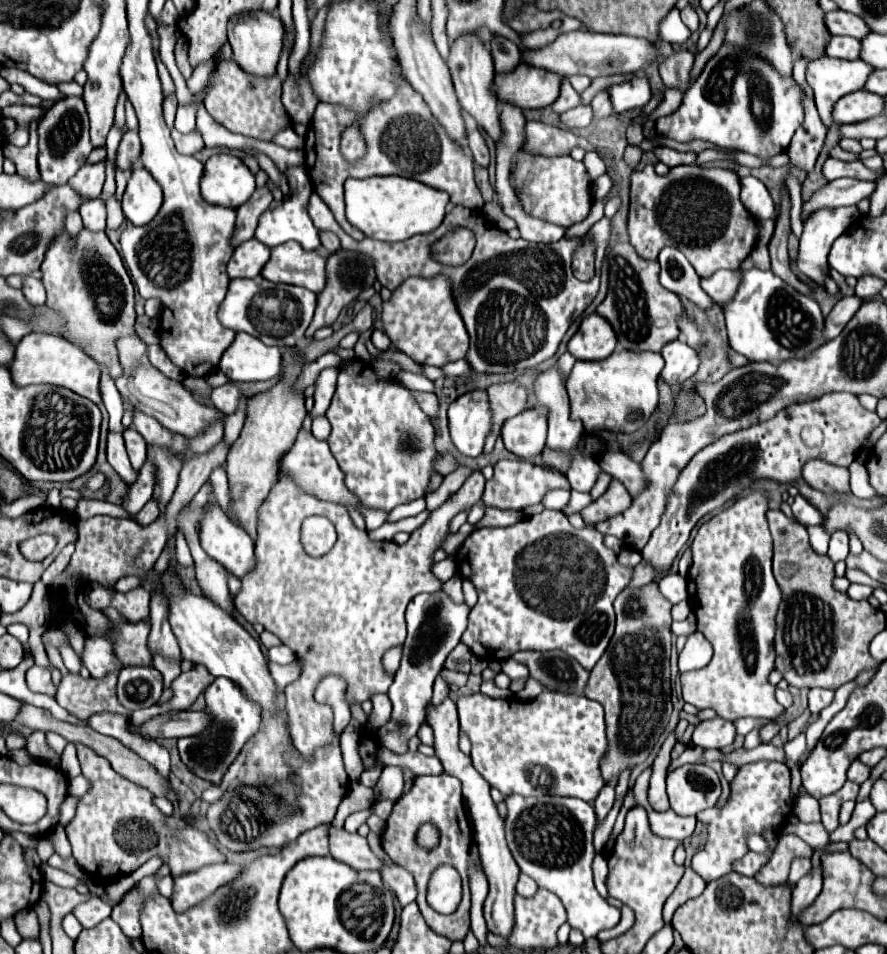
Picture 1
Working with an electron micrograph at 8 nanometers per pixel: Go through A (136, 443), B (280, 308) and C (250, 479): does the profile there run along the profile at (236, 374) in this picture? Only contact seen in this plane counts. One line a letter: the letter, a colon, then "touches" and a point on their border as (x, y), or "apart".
A: apart
B: touches (260, 339)
C: touches (281, 366)

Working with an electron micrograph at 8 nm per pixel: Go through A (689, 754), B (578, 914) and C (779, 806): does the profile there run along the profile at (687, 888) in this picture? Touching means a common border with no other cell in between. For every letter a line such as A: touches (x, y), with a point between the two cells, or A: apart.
A: apart
B: apart
C: touches (697, 874)

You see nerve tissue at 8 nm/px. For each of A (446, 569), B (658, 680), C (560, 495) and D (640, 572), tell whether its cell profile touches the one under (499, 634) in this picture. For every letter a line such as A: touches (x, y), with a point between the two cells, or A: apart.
A: touches (455, 565)
B: touches (613, 629)
C: touches (552, 509)
D: touches (629, 577)

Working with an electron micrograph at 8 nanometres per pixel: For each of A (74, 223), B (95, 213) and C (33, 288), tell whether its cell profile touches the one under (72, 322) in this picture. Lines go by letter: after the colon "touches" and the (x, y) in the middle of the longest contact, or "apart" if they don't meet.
A: touches (72, 232)
B: touches (93, 230)
C: touches (45, 291)

